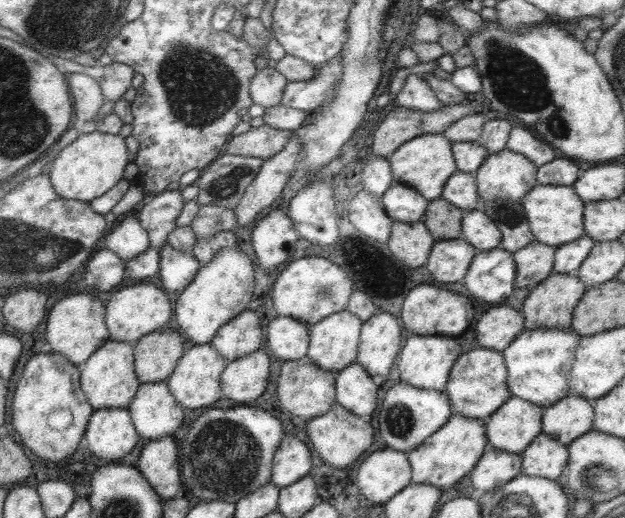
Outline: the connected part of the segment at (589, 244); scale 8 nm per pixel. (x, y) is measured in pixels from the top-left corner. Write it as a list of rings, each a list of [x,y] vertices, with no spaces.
[[[582,236],[556,248],[553,272],[577,276],[582,262],[595,247],[596,241],[590,236]]]

